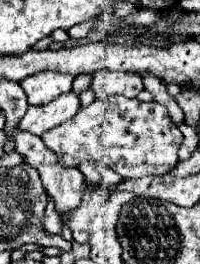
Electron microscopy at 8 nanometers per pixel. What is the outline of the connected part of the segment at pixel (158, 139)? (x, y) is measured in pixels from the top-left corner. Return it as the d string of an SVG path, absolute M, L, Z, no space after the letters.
M109 95L107 99L95 99L91 105L81 107L73 119L49 129L41 135L47 149L51 149L63 167L79 167L81 163L101 163L119 173L123 179L137 179L145 175L165 175L179 161L177 149L183 143L181 131L171 121L165 107L159 103L143 103L139 99L127 99L125 95Z

